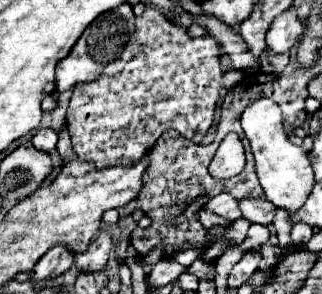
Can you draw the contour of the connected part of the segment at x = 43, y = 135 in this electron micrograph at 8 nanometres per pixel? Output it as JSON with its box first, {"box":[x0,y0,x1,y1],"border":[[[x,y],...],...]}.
{"box":[32,128,58,152],"border":[[[40,128],[34,136],[32,136],[32,144],[42,150],[42,152],[50,152],[56,148],[58,142],[58,132],[52,128]]]}

